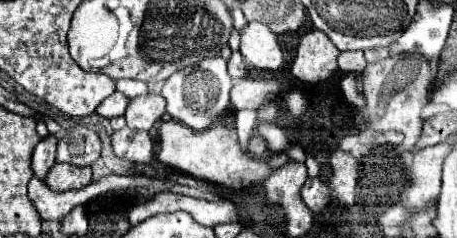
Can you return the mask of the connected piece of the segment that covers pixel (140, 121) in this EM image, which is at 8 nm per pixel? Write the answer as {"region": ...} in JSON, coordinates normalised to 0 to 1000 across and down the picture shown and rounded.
{"region":[[[322,395],[300,403],[282,429],[274,462],[274,504],[291,555],[304,555],[339,529],[357,479],[361,479],[361,412],[348,395]]]}

